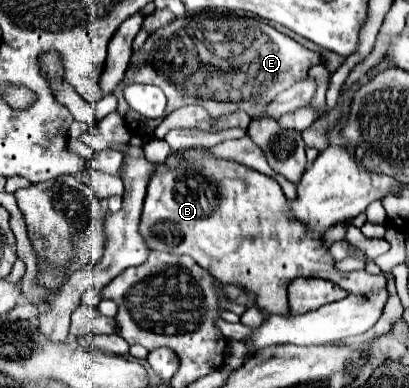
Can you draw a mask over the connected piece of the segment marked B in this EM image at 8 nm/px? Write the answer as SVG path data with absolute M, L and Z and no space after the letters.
M200 148L174 150L164 162L154 164L140 230L144 236L148 236L148 244L152 250L186 254L198 266L208 270L218 282L226 286L240 286L240 290L244 288L254 294L254 306L258 306L264 316L290 314L286 290L288 284L298 276L326 278L350 294L358 296L369 296L371 292L386 286L384 274L372 275L364 269L348 274L338 272L334 268L336 260L332 258L330 248L324 244L322 234L316 234L316 230L308 230L304 222L292 218L290 204L274 178L260 174L248 166L228 162L224 158L212 158L212 154L200 154Z

